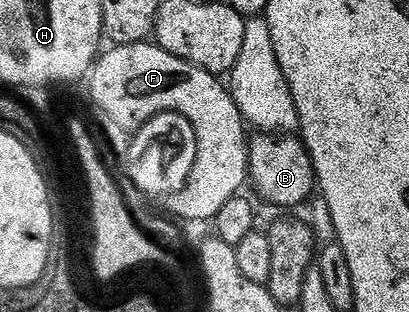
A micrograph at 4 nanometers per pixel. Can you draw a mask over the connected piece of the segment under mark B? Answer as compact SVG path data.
M260 133L248 144L248 178L262 198L276 207L296 207L307 204L313 198L317 186L316 170L303 142L296 137L277 137L272 133Z

